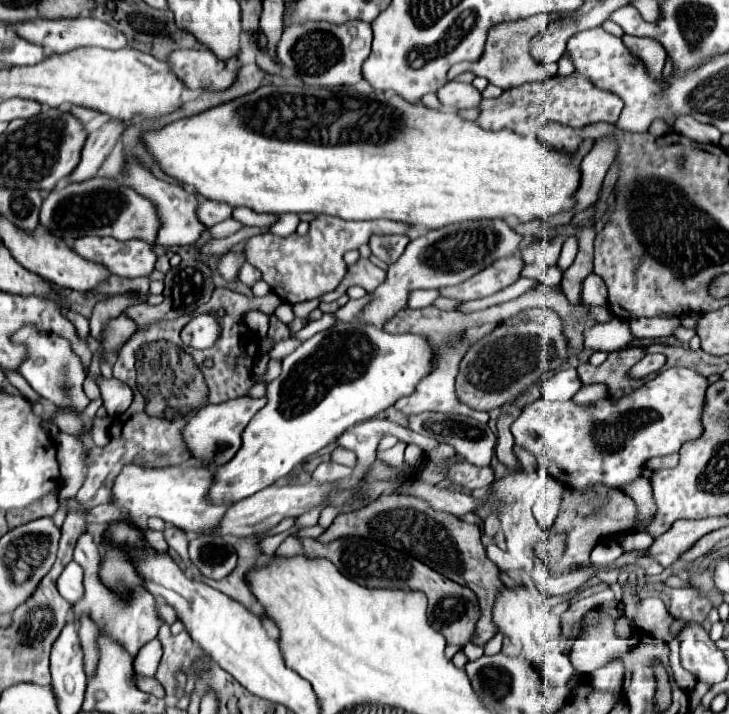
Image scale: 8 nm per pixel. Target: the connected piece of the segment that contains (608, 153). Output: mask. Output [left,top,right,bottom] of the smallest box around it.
[547,142,615,226]

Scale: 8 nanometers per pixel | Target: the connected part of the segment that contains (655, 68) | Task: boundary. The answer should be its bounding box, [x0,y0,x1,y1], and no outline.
[623,34,667,78]

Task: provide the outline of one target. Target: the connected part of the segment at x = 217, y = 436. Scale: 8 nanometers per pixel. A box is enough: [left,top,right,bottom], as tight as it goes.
[183,396,267,468]

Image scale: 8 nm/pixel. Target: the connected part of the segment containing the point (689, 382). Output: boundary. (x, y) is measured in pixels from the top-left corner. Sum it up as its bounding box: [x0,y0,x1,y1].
[511,368,709,516]

